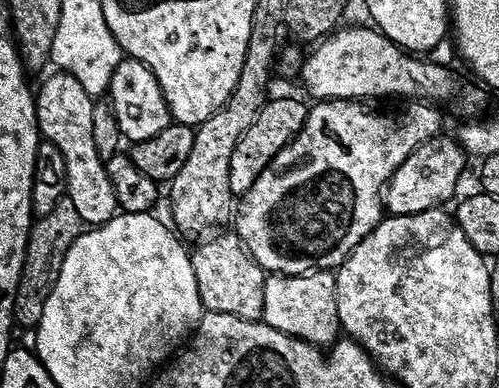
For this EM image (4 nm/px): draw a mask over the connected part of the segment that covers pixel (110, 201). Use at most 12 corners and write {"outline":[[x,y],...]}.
{"outline":[[57,70],[36,88],[38,131],[64,154],[83,225],[119,206],[96,154],[96,100]]}

